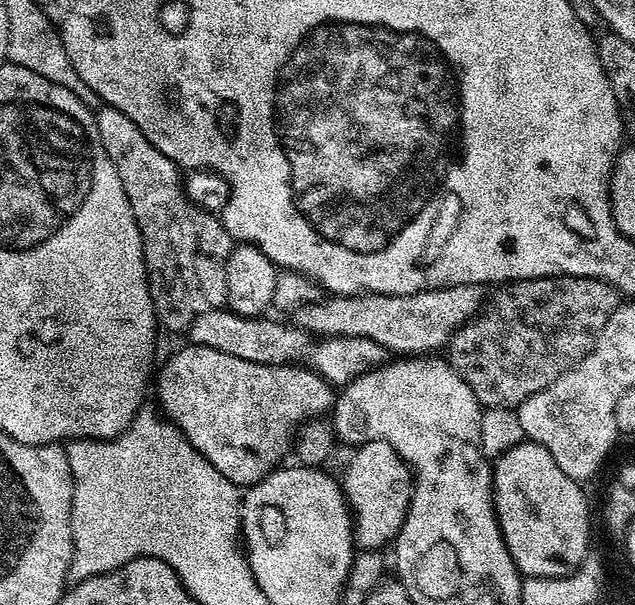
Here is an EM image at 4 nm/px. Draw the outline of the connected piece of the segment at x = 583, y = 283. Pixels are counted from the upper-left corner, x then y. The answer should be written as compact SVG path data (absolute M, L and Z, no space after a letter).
M547 275L537 279L518 279L493 291L496 292L493 295L491 292L490 298L481 306L480 310L452 334L446 348L447 362L451 363L452 368L460 374L462 381L466 381L466 385L470 385L470 389L480 403L481 408L511 407L515 409L519 407L522 401L526 401L526 397L530 397L542 390L546 385L550 385L563 371L568 371L591 351L596 339L600 336L600 330L606 325L609 313L618 306L616 288L611 287L609 283L601 279L591 279L590 277L580 277L578 275Z

